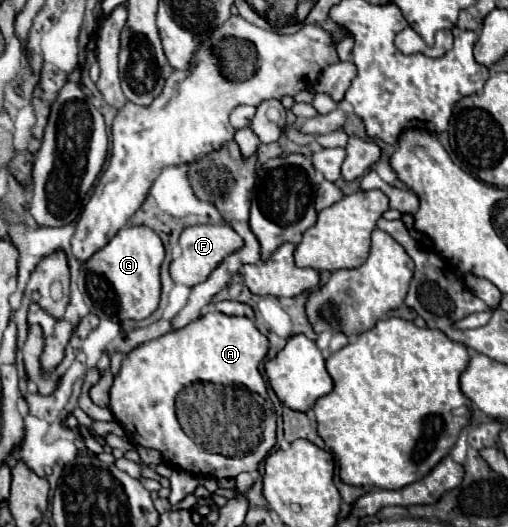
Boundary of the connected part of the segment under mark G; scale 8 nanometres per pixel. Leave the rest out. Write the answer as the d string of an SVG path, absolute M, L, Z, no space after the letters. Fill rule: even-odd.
M125 226L117 236L81 266L79 292L87 306L101 308L115 320L143 320L149 318L161 298L159 270L165 258L163 242L147 226Z

